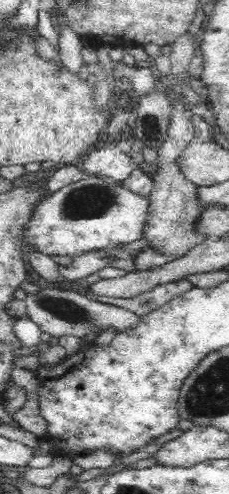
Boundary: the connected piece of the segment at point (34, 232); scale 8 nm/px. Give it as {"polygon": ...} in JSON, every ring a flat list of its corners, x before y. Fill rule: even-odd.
{"polygon":[[86,175,85,178,68,183,53,193,43,196,27,214,20,237,23,247,33,247,35,252,51,257,77,258,82,254,106,248,130,247,139,244,143,229,149,219,149,198,121,186,115,179]]}

